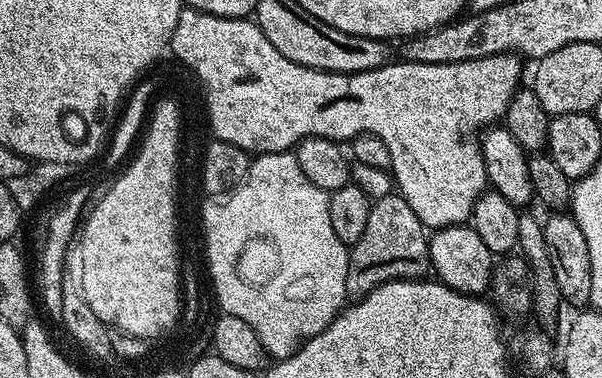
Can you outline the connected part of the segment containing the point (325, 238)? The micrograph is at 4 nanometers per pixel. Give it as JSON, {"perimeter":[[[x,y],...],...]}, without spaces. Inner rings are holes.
{"perimeter":[[[278,151],[273,154],[263,154],[252,158],[251,168],[242,183],[234,191],[224,194],[222,197],[211,197],[203,203],[201,207],[203,233],[202,242],[207,247],[207,267],[211,270],[211,283],[215,286],[215,295],[219,298],[219,303],[223,306],[222,310],[233,317],[241,317],[253,333],[261,341],[261,345],[266,349],[268,356],[272,360],[288,359],[293,353],[297,353],[313,337],[317,337],[339,316],[345,304],[348,302],[347,278],[349,277],[349,247],[333,233],[333,224],[329,222],[329,201],[328,192],[317,189],[309,177],[297,165],[294,152]]]}

